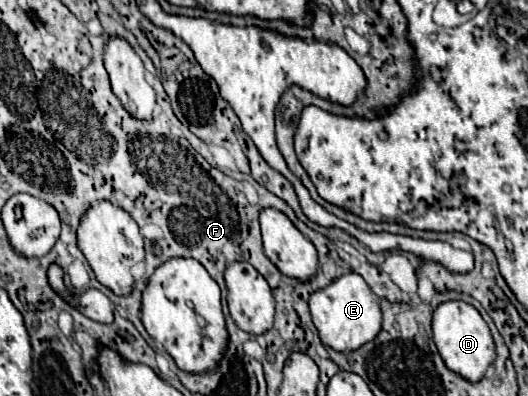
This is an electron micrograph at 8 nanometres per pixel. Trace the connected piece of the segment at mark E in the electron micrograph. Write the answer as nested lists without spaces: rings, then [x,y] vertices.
[[[355,272],[343,274],[331,286],[311,294],[309,310],[311,310],[313,324],[319,332],[321,342],[337,352],[359,350],[363,344],[371,342],[381,330],[379,302],[375,298],[373,290],[367,286],[367,282]]]

